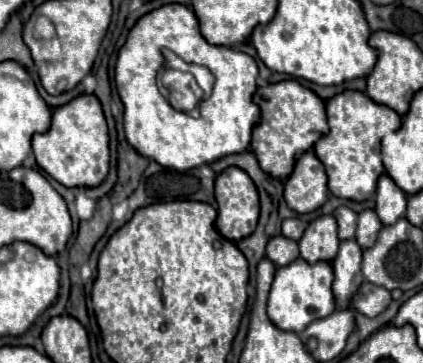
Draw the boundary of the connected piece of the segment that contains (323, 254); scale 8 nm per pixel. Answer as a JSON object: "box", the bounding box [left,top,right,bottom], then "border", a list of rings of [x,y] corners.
{"box":[300,215,338,263],"border":[[[324,215],[314,219],[302,239],[300,245],[300,257],[306,263],[318,263],[318,261],[332,261],[338,251],[338,233],[336,233],[336,219],[332,215]]]}

